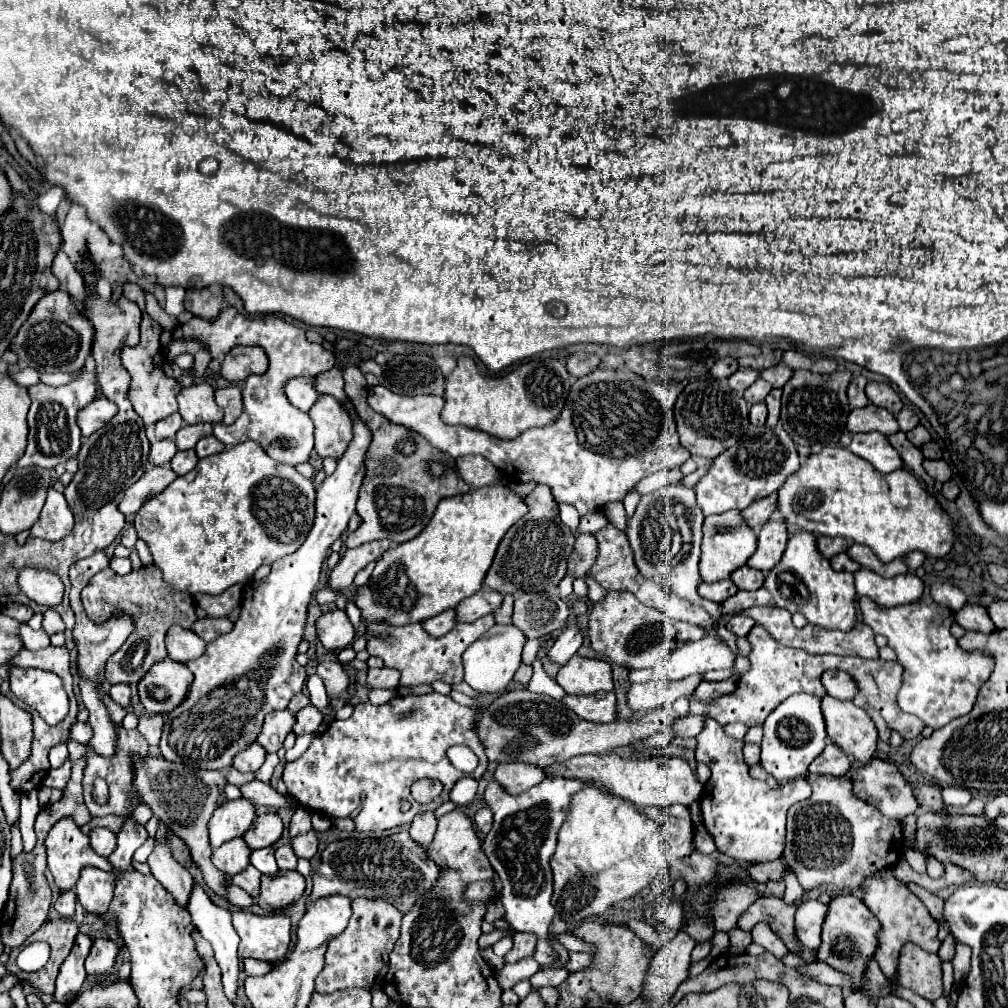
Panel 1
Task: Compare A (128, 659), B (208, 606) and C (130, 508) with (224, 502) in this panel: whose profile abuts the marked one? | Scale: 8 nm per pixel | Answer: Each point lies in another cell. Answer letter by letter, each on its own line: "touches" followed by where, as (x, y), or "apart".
A: touches (169, 583)
B: touches (220, 593)
C: touches (154, 495)

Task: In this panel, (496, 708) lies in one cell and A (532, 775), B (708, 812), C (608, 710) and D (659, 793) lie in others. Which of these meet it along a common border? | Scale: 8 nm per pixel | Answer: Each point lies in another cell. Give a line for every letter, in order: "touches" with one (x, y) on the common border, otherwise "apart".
A: touches (522, 762)
B: touches (701, 728)
C: touches (582, 717)
D: touches (575, 756)

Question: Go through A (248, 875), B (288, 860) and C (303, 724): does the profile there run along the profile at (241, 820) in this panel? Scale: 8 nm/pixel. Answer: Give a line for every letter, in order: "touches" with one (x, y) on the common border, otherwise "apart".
A: apart
B: apart
C: apart

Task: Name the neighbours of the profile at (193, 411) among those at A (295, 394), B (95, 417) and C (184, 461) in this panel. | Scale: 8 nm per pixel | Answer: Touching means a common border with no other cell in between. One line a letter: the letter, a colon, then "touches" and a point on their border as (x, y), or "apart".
A: apart
B: apart
C: apart

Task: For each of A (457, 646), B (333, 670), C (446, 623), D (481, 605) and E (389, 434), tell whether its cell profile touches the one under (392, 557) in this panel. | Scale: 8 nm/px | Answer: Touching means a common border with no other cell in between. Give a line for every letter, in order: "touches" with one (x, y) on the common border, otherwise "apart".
A: touches (392, 623)
B: apart
C: touches (438, 614)
D: touches (469, 595)
E: touches (431, 518)

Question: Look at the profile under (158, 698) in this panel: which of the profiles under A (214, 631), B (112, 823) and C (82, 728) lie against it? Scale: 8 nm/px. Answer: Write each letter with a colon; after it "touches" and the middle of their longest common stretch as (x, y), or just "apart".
A: apart
B: apart
C: apart

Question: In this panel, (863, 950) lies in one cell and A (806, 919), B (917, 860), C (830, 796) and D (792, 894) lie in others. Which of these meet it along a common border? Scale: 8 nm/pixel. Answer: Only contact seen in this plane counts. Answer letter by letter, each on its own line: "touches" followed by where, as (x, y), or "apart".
A: touches (821, 927)
B: apart
C: touches (848, 891)
D: apart

